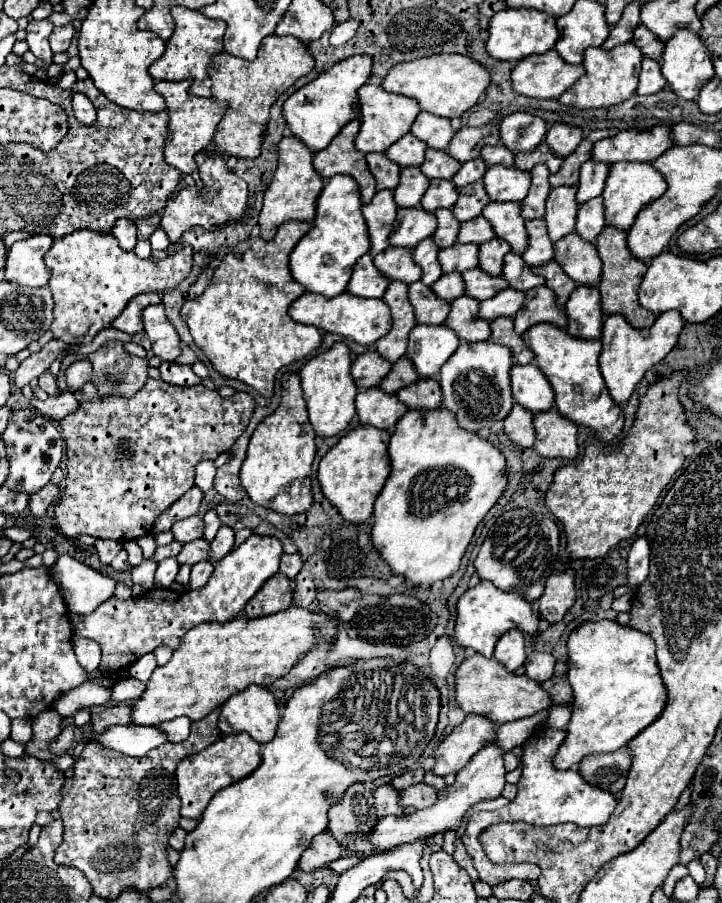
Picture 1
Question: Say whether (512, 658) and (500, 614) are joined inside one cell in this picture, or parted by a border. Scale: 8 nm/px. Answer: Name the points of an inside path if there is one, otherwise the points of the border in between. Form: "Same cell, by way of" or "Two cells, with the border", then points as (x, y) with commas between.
Two cells, with the border (493, 657), (500, 636), (503, 636), (508, 630), (518, 628), (525, 635)

